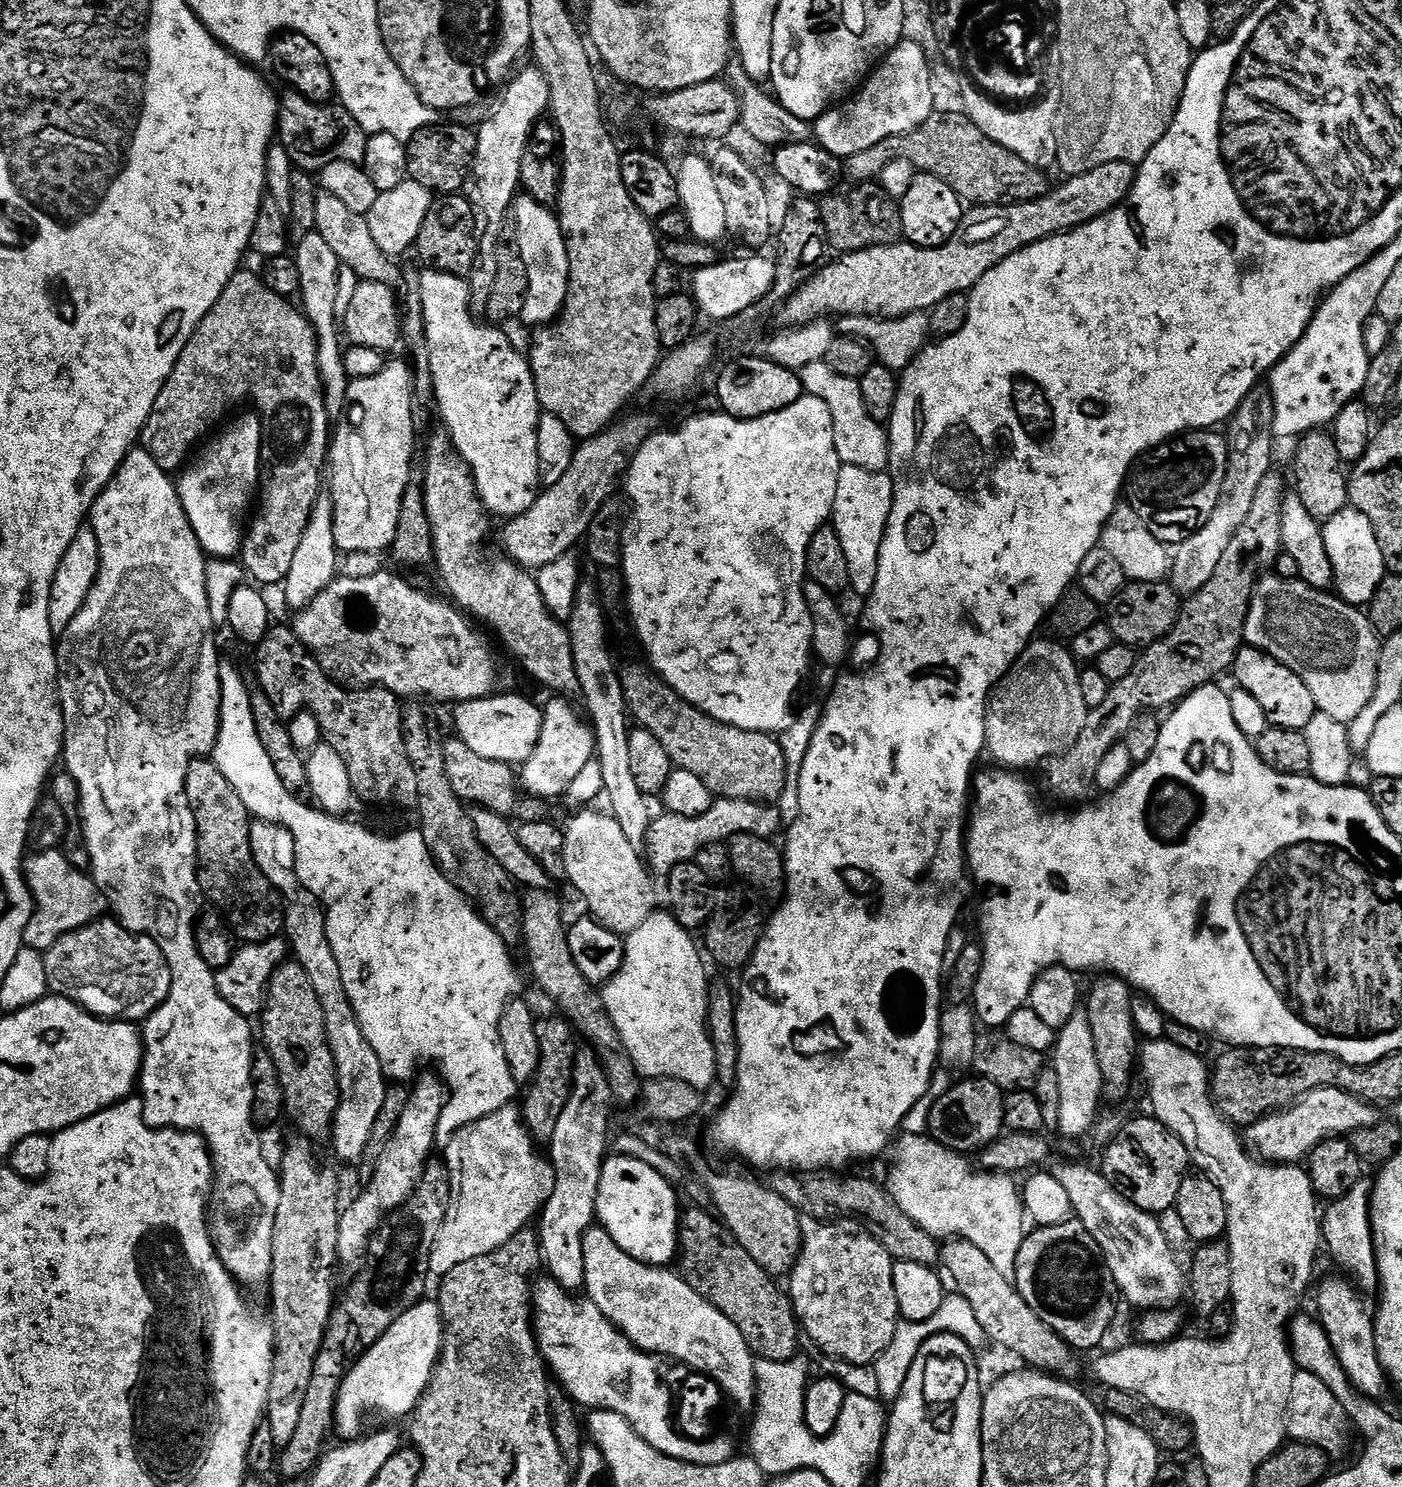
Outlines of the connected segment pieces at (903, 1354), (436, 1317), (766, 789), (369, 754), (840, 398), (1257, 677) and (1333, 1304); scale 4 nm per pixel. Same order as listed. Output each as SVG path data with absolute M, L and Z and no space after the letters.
M959 1294L945 1295L944 1301L938 1307L938 1312L933 1317L927 1318L926 1321L897 1327L890 1346L886 1346L886 1350L876 1360L874 1371L876 1371L877 1390L875 1391L881 1401L894 1402L900 1397L900 1391L910 1374L910 1366L922 1342L926 1342L931 1336L936 1336L940 1332L949 1332L962 1338L973 1350L979 1349L979 1344L985 1343L986 1340L982 1326L978 1326L978 1318L974 1318L974 1310L970 1310L970 1302L966 1302L966 1298L962 1298Z
M425 1298L419 1304L415 1304L410 1310L378 1338L376 1345L353 1364L346 1374L346 1378L340 1387L340 1396L336 1399L336 1421L334 1428L337 1433L344 1432L347 1428L356 1428L364 1420L367 1412L377 1412L380 1416L404 1416L411 1417L416 1410L416 1404L420 1396L428 1388L436 1362L440 1359L440 1347L444 1344L444 1317L440 1315L440 1306L435 1299Z
M640 668L620 672L624 702L631 719L639 727L650 730L650 734L662 742L676 768L700 778L716 798L769 802L783 794L784 786L789 783L788 766L775 735L738 730L705 716L645 672Z
M269 627L260 644L255 645L254 678L270 698L274 710L286 722L303 708L318 718L323 743L334 746L350 770L350 782L357 797L368 804L389 804L392 808L415 809L418 774L410 762L404 741L404 714L401 697L389 688L349 690L329 676L291 627Z
M824 360L810 362L810 366L802 366L798 375L801 389L807 395L826 402L830 422L834 424L834 450L841 464L862 466L862 470L885 471L888 467L888 434L885 425L870 418L870 413L862 402L859 380L842 378L842 374L830 370L830 366L826 366Z
M1241 647L1236 654L1235 672L1235 683L1262 705L1262 710L1266 710L1266 718L1271 727L1304 730L1314 718L1317 712L1314 694L1310 694L1306 682L1302 682L1302 678L1298 678L1298 674L1290 670L1290 666L1266 654L1261 648Z
M1324 1280L1315 1289L1316 1308L1320 1324L1330 1338L1330 1346L1334 1346L1334 1354L1338 1354L1338 1362L1342 1370L1350 1378L1354 1387L1369 1398L1380 1398L1386 1385L1384 1367L1376 1353L1376 1321L1373 1309L1363 1295L1347 1280Z

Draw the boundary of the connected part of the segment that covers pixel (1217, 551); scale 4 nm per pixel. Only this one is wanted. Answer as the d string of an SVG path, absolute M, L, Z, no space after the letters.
M1257 386L1241 402L1231 420L1227 421L1228 473L1226 482L1222 482L1222 494L1218 494L1218 506L1214 506L1214 514L1210 514L1206 526L1190 534L1181 544L1175 545L1171 553L1170 583L1181 597L1192 596L1198 590L1202 590L1206 582L1210 582L1226 546L1230 546L1234 534L1238 534L1242 522L1246 522L1246 517L1250 515L1250 506L1254 506L1254 493L1258 490L1258 485L1262 483L1262 478L1266 478L1268 472L1273 471L1273 416L1271 391Z

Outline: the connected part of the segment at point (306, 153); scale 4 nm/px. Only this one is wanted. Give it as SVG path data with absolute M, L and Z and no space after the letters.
M288 90L279 97L280 115L278 117L278 142L290 154L293 165L299 171L315 173L321 168L330 166L330 162L350 162L351 164L363 165L366 158L366 146L368 145L369 133L358 126L358 122L342 106L317 106L310 102L302 94Z

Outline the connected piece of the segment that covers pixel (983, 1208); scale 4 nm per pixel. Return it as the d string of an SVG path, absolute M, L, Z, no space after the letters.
M927 1134L901 1137L895 1141L896 1165L886 1191L902 1214L937 1238L974 1242L1002 1275L1015 1277L1018 1250L1026 1235L1024 1202L1021 1189L1012 1181L1015 1179L1002 1172L972 1172L961 1153L942 1146Z

